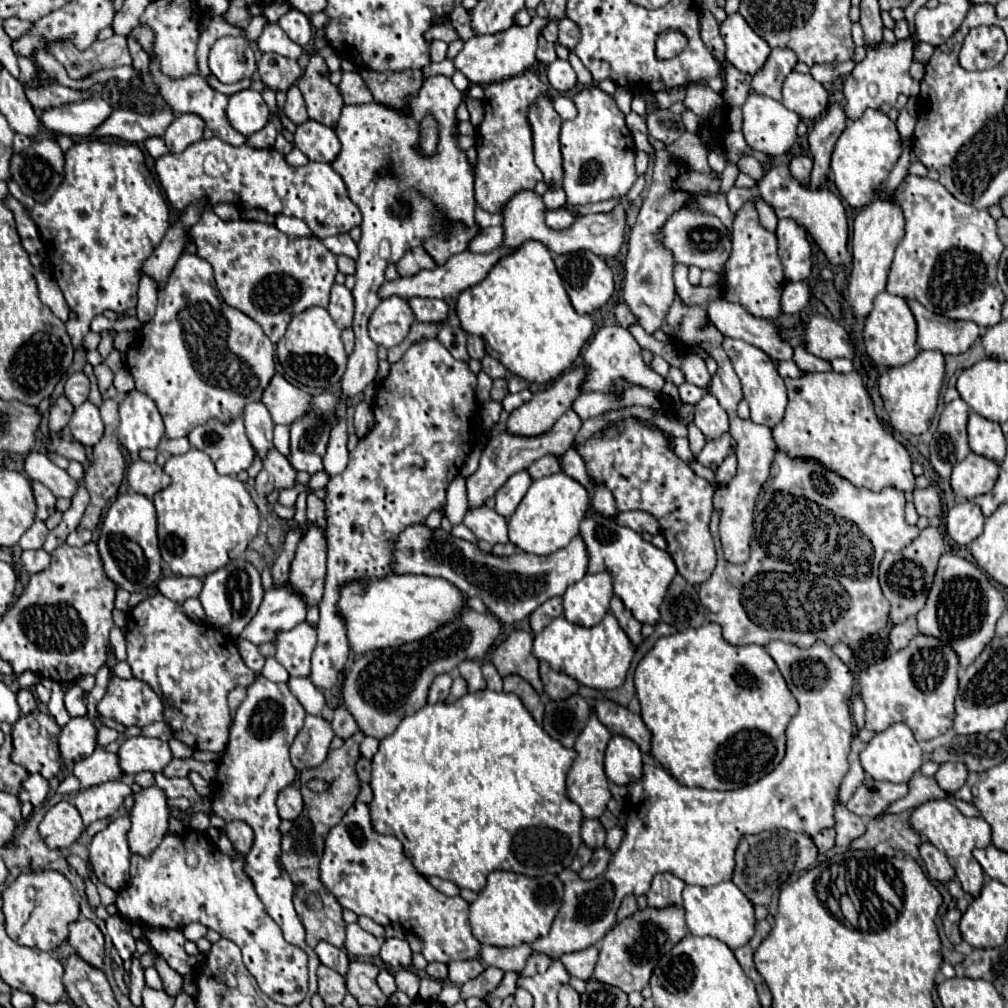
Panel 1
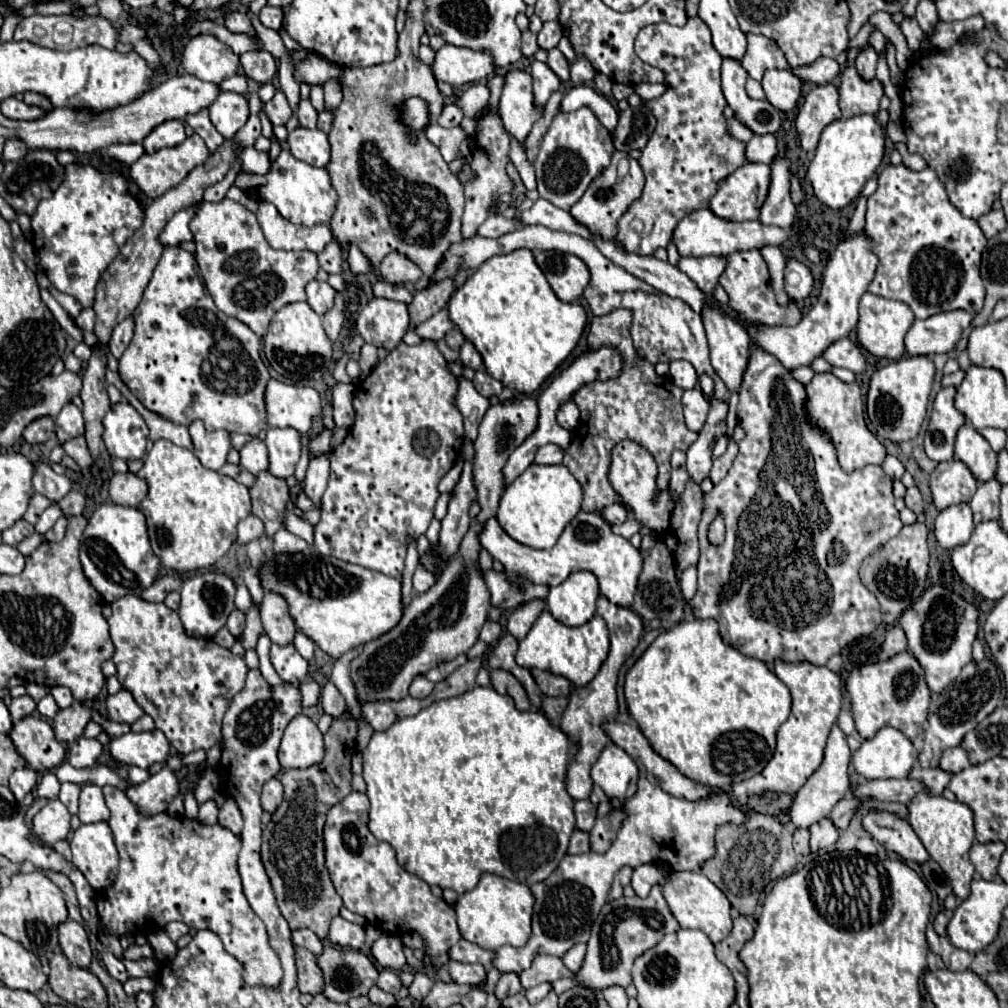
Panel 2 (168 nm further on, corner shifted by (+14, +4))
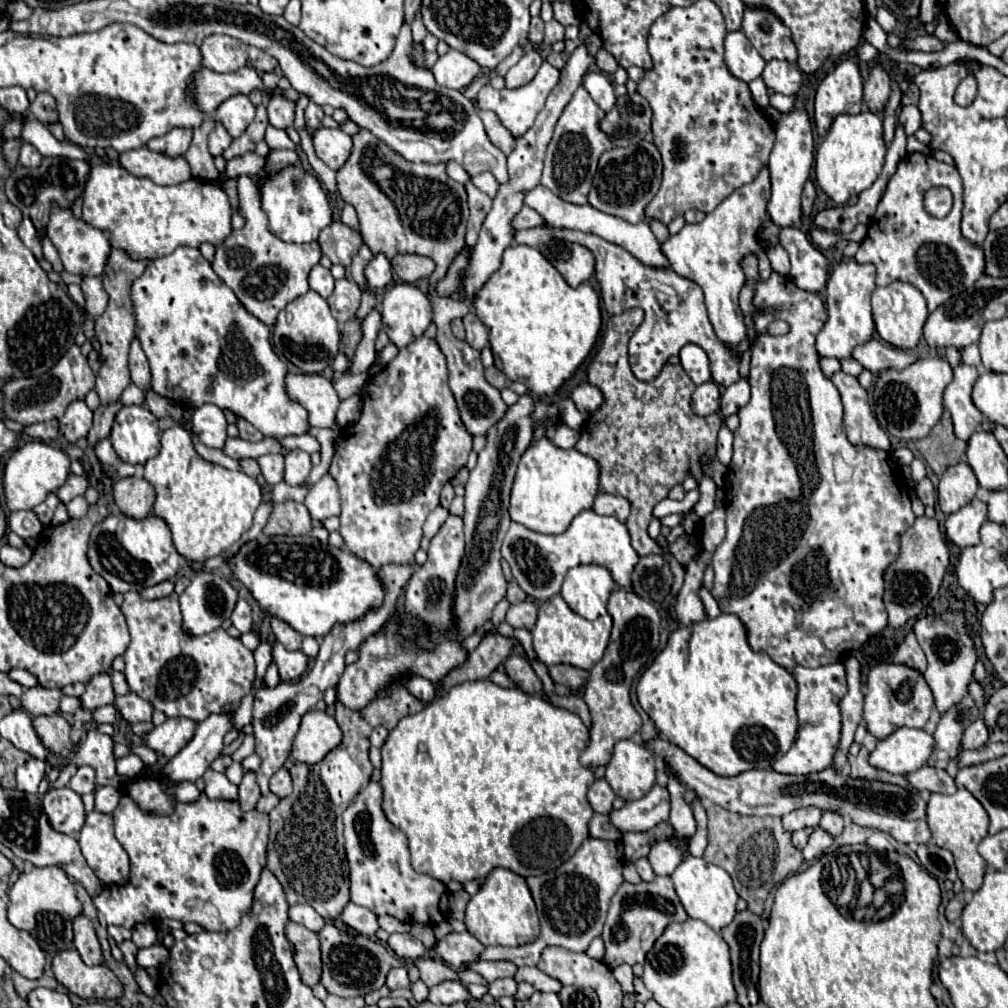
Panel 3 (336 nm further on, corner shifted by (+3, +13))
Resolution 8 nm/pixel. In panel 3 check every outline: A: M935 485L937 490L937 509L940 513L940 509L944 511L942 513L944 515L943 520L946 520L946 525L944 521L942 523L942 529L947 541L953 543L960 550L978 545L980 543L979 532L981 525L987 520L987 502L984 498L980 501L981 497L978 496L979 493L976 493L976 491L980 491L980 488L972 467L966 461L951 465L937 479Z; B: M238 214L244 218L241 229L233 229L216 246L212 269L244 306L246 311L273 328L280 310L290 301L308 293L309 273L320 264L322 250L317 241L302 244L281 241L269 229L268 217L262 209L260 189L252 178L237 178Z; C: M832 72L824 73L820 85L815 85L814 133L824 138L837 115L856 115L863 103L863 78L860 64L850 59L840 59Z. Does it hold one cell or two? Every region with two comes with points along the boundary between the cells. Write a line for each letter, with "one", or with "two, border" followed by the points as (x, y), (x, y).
A: two, border (978, 496), (973, 497), (960, 508), (944, 516)
B: one
C: one

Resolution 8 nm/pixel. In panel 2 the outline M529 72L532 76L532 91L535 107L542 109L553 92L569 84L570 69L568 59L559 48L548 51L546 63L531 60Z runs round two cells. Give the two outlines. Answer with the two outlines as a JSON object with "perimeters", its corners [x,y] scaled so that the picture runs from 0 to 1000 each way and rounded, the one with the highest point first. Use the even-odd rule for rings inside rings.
{"perimeters":[[[[548,48],[548,50],[544,51],[542,63],[551,71],[553,77],[555,77],[559,84],[564,83],[565,62],[563,62],[563,57],[559,55],[559,52],[555,48]]],[[[527,60],[526,63],[529,64],[529,68],[525,69],[528,75],[529,98],[531,106],[537,109],[547,93],[559,87],[560,84],[543,63]]]]}

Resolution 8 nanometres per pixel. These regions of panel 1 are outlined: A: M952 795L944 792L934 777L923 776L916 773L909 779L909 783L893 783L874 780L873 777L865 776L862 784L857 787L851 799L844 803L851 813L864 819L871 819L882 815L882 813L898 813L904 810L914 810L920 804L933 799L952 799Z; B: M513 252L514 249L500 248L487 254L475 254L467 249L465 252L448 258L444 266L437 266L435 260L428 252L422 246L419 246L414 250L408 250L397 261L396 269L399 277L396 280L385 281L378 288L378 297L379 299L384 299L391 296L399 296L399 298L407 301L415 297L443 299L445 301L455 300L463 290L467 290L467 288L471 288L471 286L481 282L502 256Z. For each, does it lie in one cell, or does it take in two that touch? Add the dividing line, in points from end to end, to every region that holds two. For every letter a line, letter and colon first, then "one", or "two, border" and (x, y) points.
A: two, border (908, 783), (907, 792), (902, 797), (893, 801), (884, 812)
B: two, border (437, 266), (432, 269), (421, 269), (410, 276), (399, 277)

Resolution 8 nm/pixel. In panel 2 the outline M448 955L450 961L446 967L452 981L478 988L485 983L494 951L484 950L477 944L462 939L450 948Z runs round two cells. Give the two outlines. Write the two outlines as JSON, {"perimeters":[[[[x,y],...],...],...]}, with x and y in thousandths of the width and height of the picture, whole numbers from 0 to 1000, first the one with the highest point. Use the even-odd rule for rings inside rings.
{"perimeters":[[[[461,932],[455,933],[444,944],[446,952],[457,954],[457,956],[479,956],[482,960],[487,958],[490,943],[480,942],[471,936]]],[[[446,952],[442,955],[445,967],[452,976],[474,979],[481,975],[484,961],[479,956],[457,956]]]]}

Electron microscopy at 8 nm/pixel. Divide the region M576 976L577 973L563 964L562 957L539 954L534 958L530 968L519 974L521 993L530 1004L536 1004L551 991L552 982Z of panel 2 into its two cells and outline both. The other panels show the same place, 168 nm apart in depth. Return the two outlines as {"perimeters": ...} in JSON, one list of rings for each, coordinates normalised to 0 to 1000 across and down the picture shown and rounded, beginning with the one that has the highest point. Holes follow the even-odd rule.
{"perimeters":[[[[535,946],[524,962],[515,966],[518,981],[529,980],[533,976],[548,975],[555,971],[570,970],[572,965],[559,956],[558,949]]],[[[540,974],[538,976],[533,976],[533,978],[529,978],[529,980],[518,981],[517,985],[519,985],[526,996],[532,996],[541,990],[545,983],[547,983],[547,975]]]]}

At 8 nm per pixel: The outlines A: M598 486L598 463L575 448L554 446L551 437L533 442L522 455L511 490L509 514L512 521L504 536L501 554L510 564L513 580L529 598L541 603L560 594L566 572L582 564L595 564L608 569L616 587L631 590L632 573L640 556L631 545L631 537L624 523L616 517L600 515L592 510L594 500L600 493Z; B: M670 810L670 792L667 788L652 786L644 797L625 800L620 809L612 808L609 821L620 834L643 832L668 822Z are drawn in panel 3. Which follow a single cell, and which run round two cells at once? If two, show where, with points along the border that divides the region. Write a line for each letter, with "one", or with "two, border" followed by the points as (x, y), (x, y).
A: two, border (591, 509), (582, 510), (562, 532), (557, 534), (537, 532), (519, 522), (512, 521)
B: one

